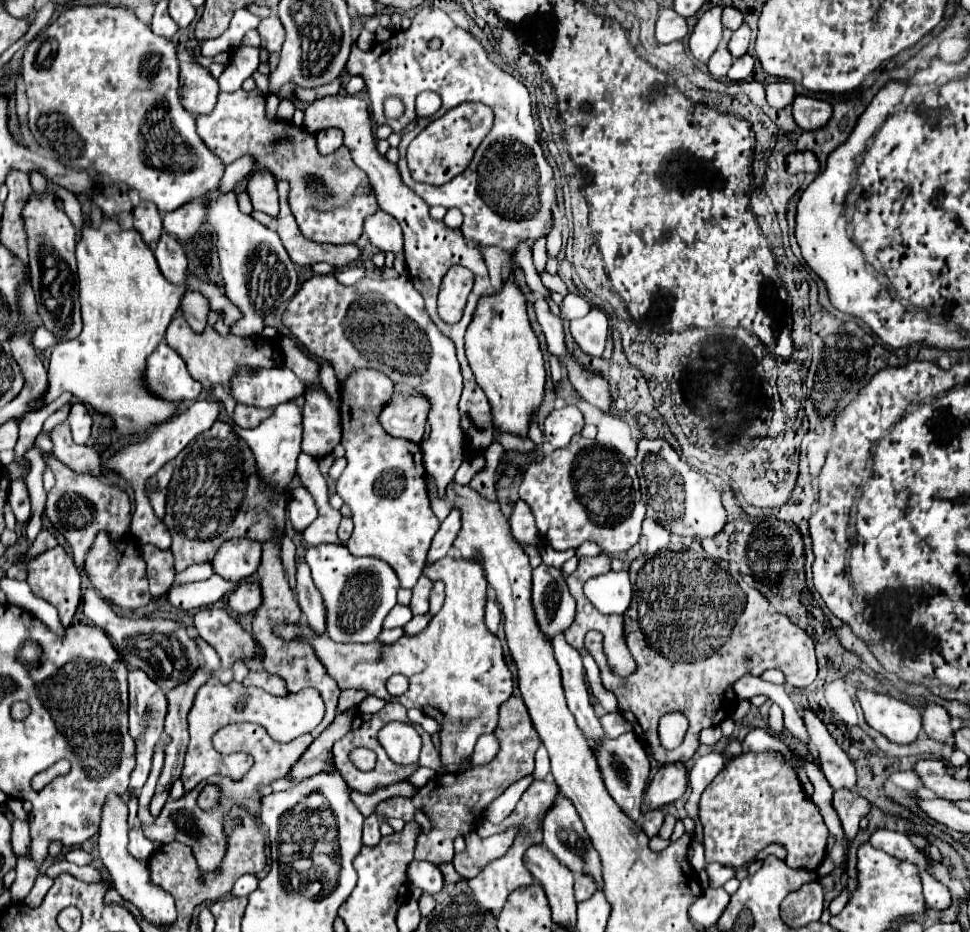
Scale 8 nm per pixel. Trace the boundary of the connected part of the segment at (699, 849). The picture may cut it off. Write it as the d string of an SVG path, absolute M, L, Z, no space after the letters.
M693 841L693 845L691 845L693 849L695 849L695 855L691 857L691 865L693 865L693 869L695 871L701 871L703 867L705 867L705 855L703 855L703 845L701 843L697 843L697 841Z

